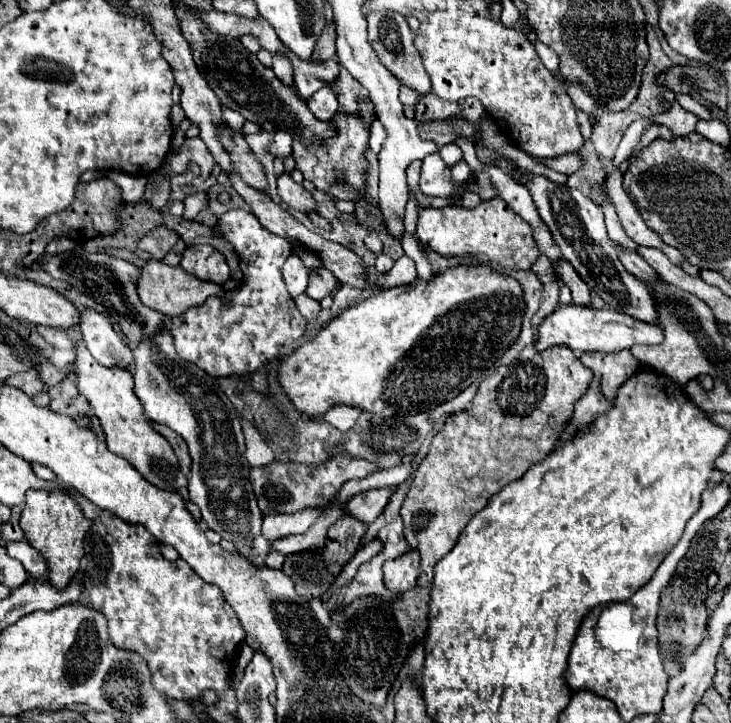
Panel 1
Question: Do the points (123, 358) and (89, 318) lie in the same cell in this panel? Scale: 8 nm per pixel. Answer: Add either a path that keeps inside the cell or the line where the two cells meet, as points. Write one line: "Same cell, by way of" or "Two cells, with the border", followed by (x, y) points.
Same cell, by way of (103, 325)

